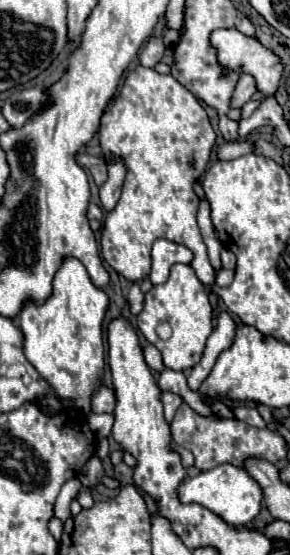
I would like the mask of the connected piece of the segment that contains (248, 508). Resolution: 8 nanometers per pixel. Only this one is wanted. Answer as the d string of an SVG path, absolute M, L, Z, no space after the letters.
M219 465L215 469L209 469L209 471L203 471L203 473L191 477L191 479L185 479L177 489L177 497L181 503L203 505L205 509L219 515L231 527L241 527L257 517L257 513L261 509L261 501L263 501L263 491L261 491L259 483L255 479L251 479L251 475L245 469L233 467L233 465Z

